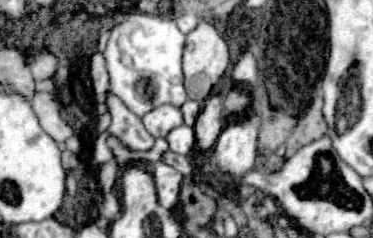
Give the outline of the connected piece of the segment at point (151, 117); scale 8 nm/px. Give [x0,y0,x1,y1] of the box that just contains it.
[142,104,184,138]

